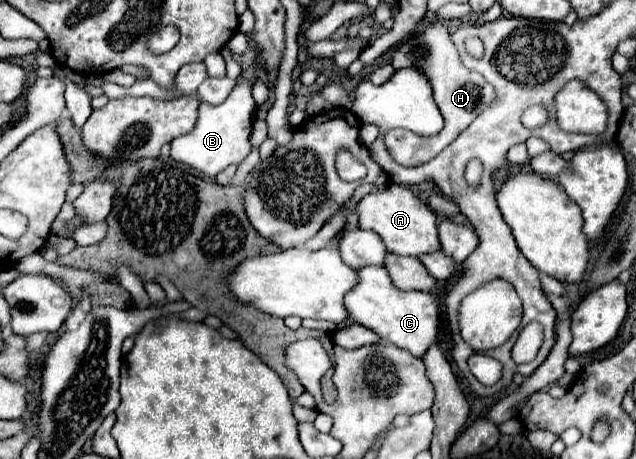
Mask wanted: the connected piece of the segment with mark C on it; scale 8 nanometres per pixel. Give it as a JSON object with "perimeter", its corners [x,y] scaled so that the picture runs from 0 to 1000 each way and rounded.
{"perimeter":[[[590,577],[561,586],[561,603],[561,621],[542,643],[542,673],[555,704],[590,721],[602,747],[624,752],[653,778],[662,778],[675,752],[687,747],[690,664],[675,638],[631,634],[618,625],[608,590]]]}

